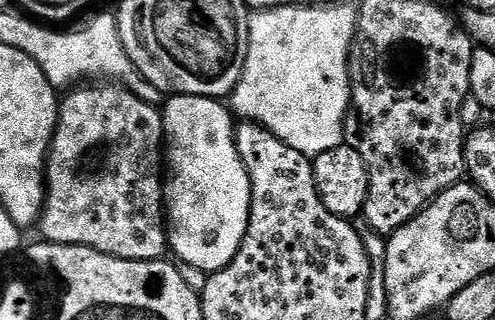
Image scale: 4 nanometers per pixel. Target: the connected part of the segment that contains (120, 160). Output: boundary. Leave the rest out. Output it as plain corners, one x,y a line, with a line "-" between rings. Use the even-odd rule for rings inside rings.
93,84
90,90
77,88
66,93
60,99
57,111
57,131
53,133
53,142
49,146
47,159
47,189
45,192
45,209
41,211
39,223
40,237
47,242
64,246
86,246
95,252
115,256
132,262
151,262
162,257
167,250
167,219
163,213
163,139
165,124
163,114
158,107
139,100
131,91
117,84

